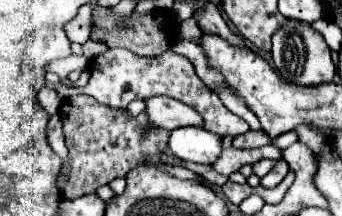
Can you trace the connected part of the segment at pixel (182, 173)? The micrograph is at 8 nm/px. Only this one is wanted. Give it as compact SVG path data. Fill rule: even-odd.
M158 165L158 167L164 169L164 171L168 171L170 175L178 177L178 179L198 179L198 181L202 181L196 173L192 173L192 171L186 169L186 167L180 167L180 165L176 165L176 167L172 167L172 165Z

